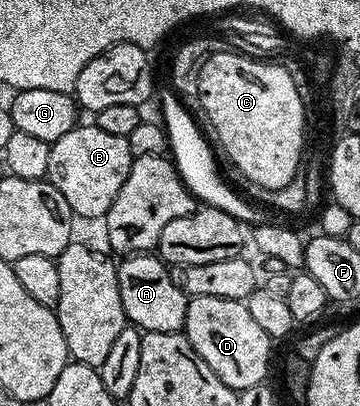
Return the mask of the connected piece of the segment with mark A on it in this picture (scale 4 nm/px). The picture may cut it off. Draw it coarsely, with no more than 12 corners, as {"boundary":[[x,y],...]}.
{"boundary":[[157,254],[117,264],[126,321],[182,331],[190,297]]}

